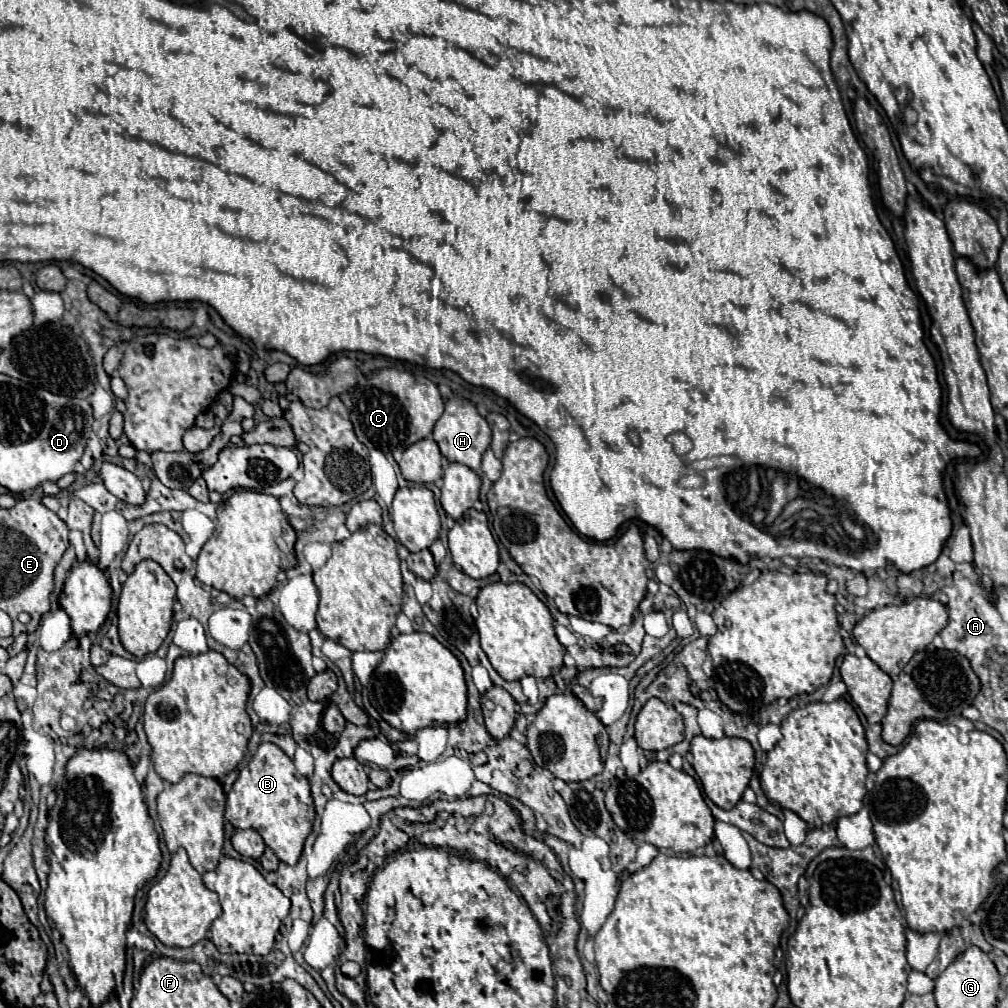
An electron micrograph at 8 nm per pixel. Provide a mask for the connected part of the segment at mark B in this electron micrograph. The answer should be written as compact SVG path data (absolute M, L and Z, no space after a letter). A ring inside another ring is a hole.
M263 742L227 794L225 818L235 828L257 830L277 858L293 866L303 852L305 838L309 836L315 818L309 780L297 772L293 760L277 744Z

